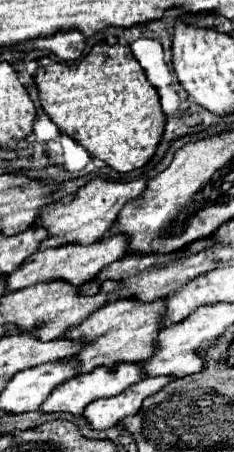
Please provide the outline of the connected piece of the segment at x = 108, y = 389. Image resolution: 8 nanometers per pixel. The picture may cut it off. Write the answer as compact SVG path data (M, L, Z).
M120 362L120 366L112 366L112 368L102 368L100 366L100 370L74 376L74 378L66 380L64 384L56 386L56 390L52 390L52 394L42 402L42 406L38 410L44 412L44 414L50 414L50 412L68 412L68 414L80 416L90 402L94 402L98 398L112 398L112 396L124 392L128 386L132 386L132 384L136 384L140 380L144 380L144 374L140 374L140 364Z

